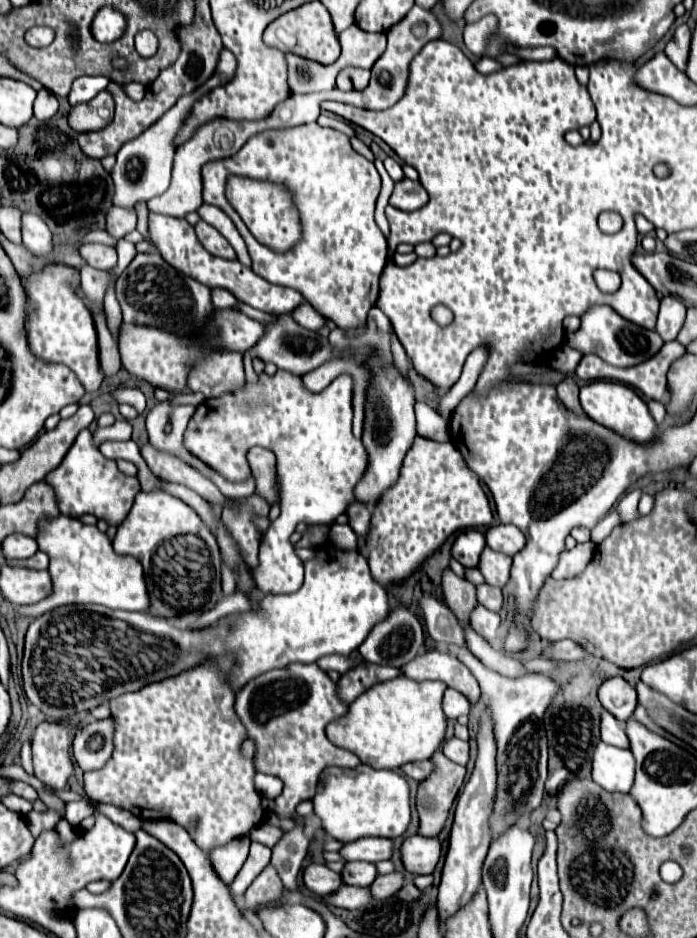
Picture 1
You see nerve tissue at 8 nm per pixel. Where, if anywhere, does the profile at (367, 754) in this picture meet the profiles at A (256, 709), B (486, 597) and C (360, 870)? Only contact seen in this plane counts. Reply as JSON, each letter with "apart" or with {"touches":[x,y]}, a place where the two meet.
{"A":{"touches":[336,744]},"B":"apart","C":"apart"}

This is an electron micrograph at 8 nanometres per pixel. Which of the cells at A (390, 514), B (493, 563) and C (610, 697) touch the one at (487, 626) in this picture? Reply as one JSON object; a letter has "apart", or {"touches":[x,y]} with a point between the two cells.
{"A":"apart","B":"apart","C":"apart"}

